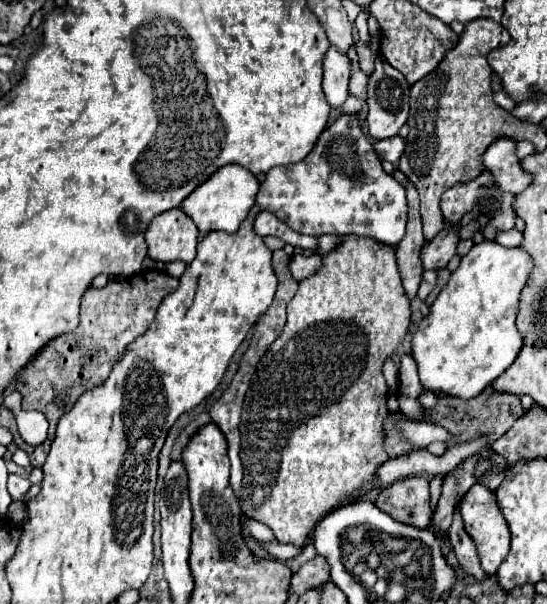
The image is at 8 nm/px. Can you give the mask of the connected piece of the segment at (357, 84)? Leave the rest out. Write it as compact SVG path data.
M351 67L351 79L349 79L349 91L353 95L357 95L359 99L367 97L367 75L361 69L353 69Z

